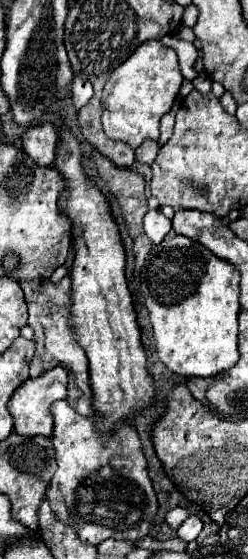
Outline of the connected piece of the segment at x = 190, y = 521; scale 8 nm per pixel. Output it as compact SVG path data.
M188 516L182 524L180 524L180 528L178 528L178 532L176 532L176 538L180 538L182 542L194 542L196 540L196 536L200 534L200 530L202 530L202 522L200 522L200 518L198 516Z

